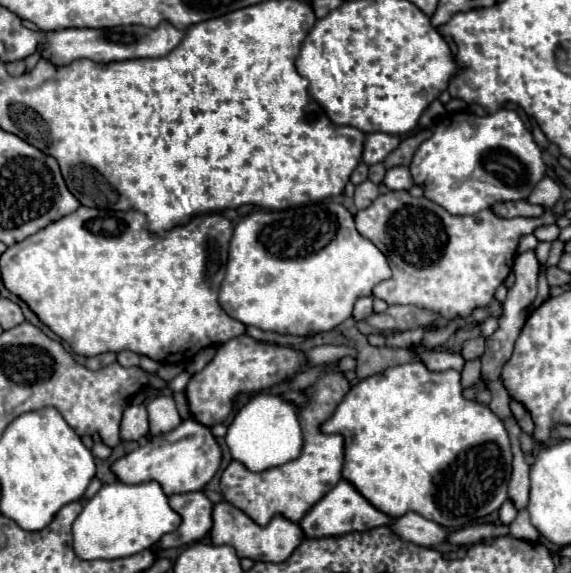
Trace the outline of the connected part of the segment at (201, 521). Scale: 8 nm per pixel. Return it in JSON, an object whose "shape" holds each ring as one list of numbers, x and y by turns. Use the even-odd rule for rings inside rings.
{"shape":[[183,493,169,497,171,509,181,517,181,525,163,535,151,551,165,551,175,549,181,545,189,545,193,541,203,539,211,529,211,509,213,503,203,493]]}

